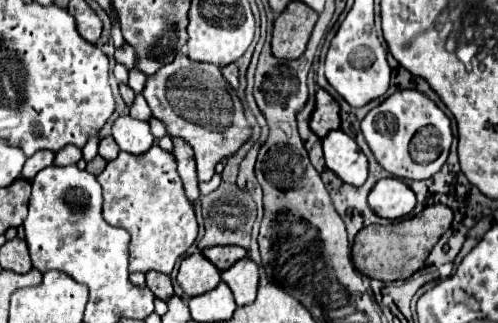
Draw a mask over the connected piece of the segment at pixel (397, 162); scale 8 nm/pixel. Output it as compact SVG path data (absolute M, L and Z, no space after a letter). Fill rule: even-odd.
M409 88L409 90L399 90L395 94L391 94L389 98L385 98L379 106L375 106L361 122L361 132L373 152L373 156L377 158L377 162L391 172L397 178L409 178L409 180L425 180L431 178L433 174L437 174L441 170L441 166L447 160L449 154L449 146L451 146L451 122L449 118L439 110L439 106L423 92ZM421 126L435 126L437 132L443 138L443 150L439 154L437 160L433 160L435 164L419 164L413 160L413 150L409 150L409 140L413 142L413 134L421 128Z

